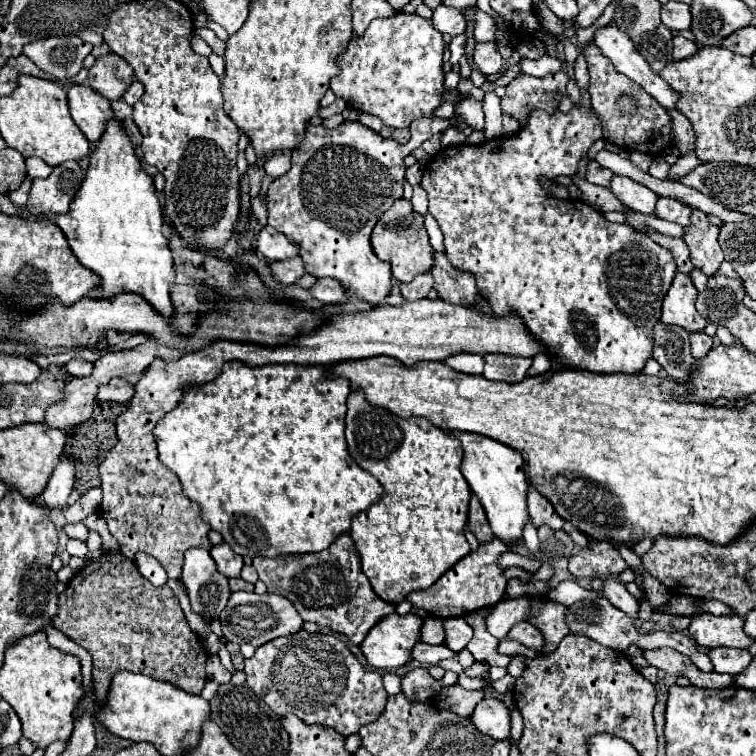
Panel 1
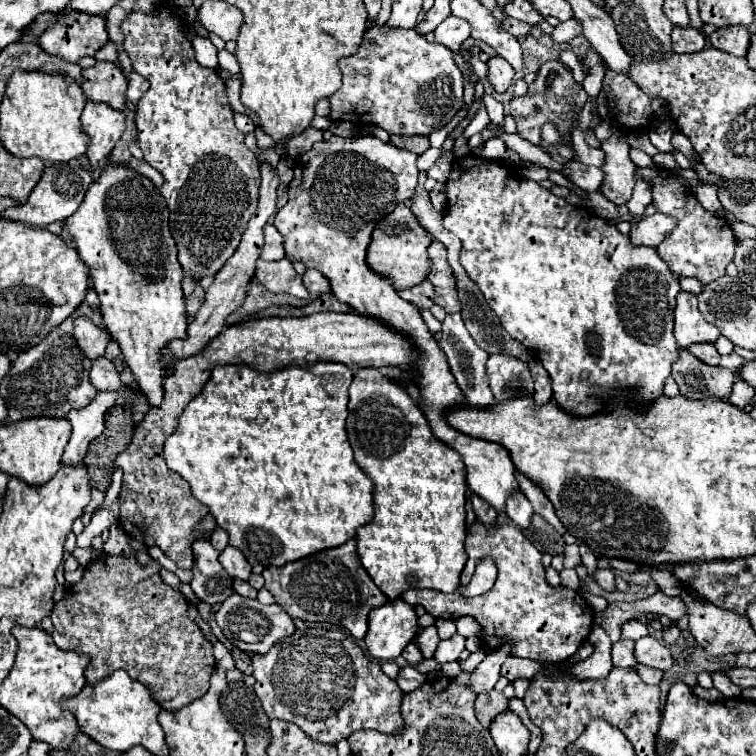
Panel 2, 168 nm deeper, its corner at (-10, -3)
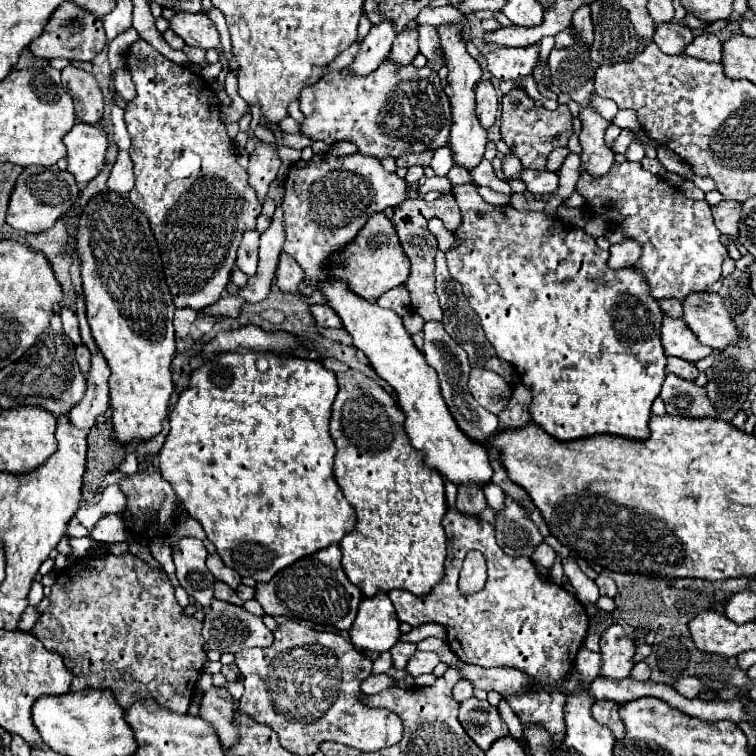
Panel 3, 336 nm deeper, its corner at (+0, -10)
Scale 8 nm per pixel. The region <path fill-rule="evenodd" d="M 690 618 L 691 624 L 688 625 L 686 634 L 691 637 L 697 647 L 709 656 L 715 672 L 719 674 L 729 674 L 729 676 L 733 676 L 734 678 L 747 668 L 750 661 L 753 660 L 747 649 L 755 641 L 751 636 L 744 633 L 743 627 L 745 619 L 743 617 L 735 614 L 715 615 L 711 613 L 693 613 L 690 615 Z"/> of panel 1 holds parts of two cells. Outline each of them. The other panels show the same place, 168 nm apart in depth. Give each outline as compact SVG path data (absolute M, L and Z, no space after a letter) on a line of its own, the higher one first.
M693 613L690 618L686 634L701 650L721 647L748 649L755 642L744 633L745 619L735 614Z
M721 647L705 649L703 651L712 661L715 672L729 674L733 678L740 674L740 672L743 672L750 664L750 661L753 660L747 649Z

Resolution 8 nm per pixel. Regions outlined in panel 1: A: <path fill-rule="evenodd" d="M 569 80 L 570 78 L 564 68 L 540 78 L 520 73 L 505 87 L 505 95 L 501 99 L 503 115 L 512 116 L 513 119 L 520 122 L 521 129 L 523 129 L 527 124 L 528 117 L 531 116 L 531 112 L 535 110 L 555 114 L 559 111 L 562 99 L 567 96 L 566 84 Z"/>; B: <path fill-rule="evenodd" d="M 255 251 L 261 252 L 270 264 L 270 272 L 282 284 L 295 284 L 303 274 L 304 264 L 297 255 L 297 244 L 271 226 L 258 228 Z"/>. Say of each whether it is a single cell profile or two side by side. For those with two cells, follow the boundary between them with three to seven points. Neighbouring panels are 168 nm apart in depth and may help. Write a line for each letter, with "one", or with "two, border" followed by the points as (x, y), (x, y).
A: one
B: two, border (296, 254), (294, 257), (287, 259), (270, 261)

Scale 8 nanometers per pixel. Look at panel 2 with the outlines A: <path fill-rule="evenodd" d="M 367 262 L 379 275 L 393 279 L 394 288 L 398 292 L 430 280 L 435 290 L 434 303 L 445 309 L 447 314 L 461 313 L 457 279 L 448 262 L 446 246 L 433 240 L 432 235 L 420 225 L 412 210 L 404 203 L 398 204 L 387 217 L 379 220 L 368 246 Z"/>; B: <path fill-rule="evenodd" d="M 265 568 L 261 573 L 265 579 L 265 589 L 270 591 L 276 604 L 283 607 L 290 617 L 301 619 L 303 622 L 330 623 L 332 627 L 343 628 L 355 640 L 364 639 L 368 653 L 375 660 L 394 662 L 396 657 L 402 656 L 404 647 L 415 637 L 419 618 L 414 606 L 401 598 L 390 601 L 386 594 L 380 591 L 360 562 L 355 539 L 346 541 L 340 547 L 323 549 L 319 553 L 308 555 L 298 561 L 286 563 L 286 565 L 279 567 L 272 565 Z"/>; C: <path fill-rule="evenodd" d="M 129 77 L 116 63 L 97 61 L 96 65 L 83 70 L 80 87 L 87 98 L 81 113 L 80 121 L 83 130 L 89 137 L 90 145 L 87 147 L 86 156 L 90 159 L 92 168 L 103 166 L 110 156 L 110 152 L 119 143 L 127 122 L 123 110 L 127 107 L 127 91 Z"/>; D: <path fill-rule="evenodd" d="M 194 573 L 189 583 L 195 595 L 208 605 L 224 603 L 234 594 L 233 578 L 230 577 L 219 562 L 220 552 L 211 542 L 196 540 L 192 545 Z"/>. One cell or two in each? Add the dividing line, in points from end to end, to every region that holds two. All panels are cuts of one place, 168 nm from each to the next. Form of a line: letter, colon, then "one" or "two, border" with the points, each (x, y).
A: two, border (433, 240), (427, 248), (430, 260), (430, 270), (427, 274), (427, 279)
B: two, border (389, 600), (377, 606), (367, 616), (368, 626), (364, 638)
C: two, border (87, 99), (105, 102), (113, 108), (122, 111)
D: one

